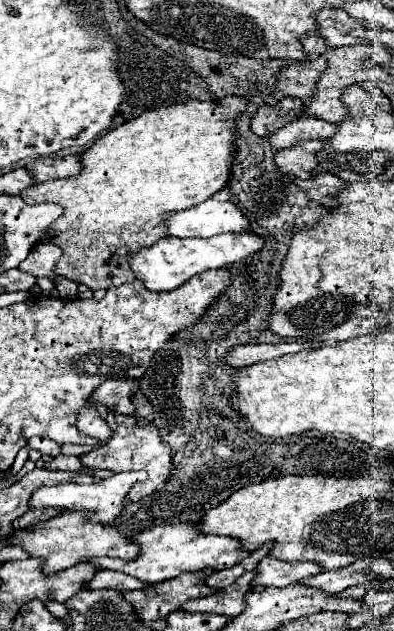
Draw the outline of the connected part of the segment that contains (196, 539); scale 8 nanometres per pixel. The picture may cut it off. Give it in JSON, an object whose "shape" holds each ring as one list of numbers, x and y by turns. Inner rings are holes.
{"shape":[[173,524,173,526,157,526,145,532,139,532,133,536,133,540,141,546,141,554,133,562,117,560,117,558,97,558,91,562,97,562,97,566,105,570,123,572,129,576,135,576,147,584,163,582,177,578,183,572,197,572,197,570,223,570,229,566,235,566,237,562,243,562,249,552,243,548,243,544,237,538,229,536,215,536,215,534,203,534,193,524]]}

